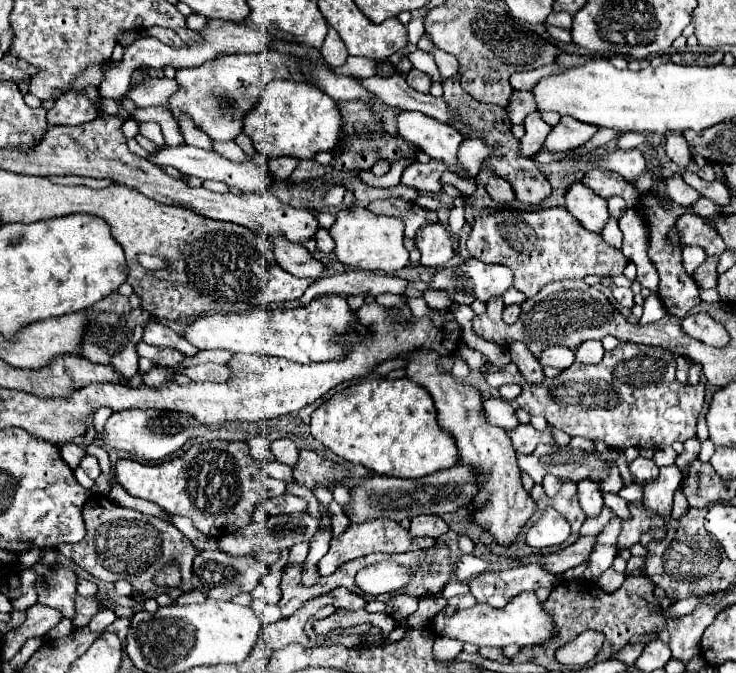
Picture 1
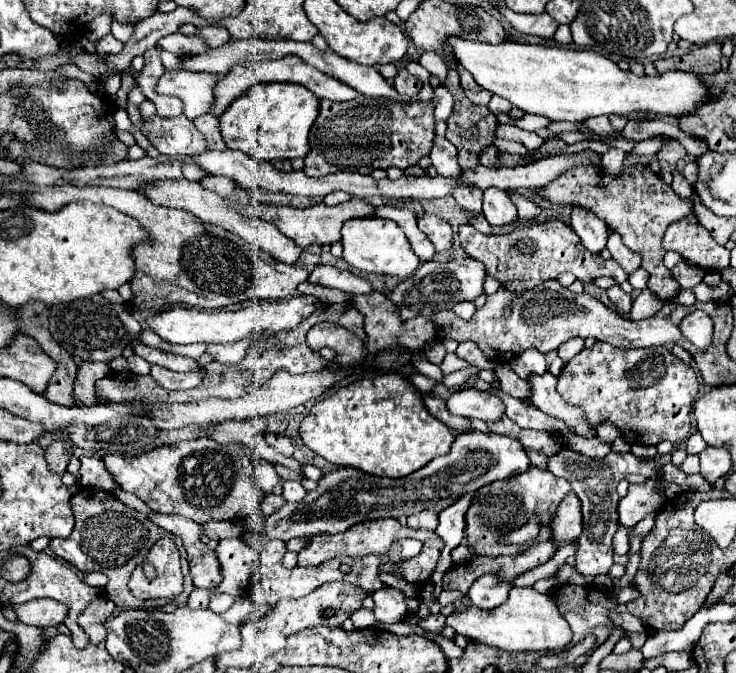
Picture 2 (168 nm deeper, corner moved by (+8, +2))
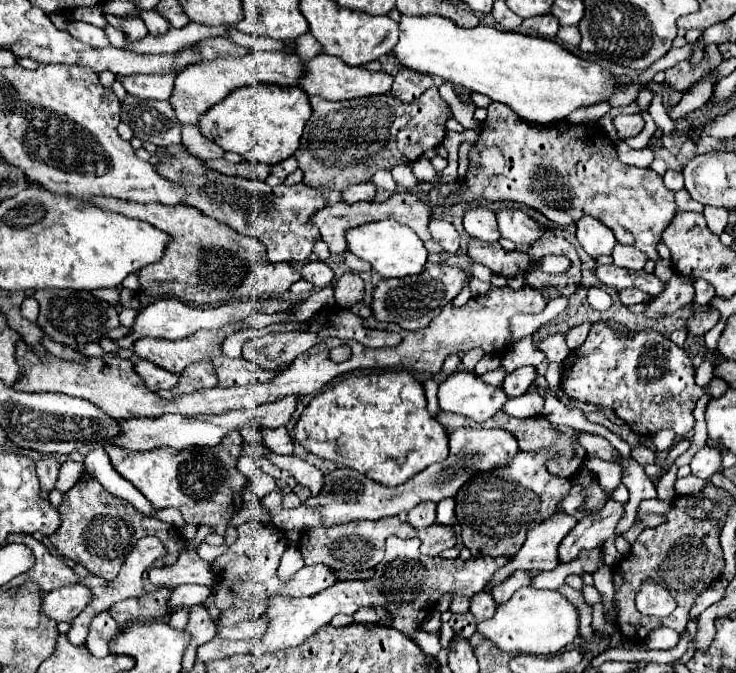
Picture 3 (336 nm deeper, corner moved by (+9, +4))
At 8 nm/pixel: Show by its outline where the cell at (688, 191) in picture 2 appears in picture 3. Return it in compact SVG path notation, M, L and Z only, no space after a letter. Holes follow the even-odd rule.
M684 188L676 192L676 204L678 204L678 210L690 210L690 212L702 212L704 210L704 206L700 206L696 200L692 200Z

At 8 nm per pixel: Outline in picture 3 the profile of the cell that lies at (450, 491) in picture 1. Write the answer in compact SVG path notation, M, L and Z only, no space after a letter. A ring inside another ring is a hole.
M458 428L450 434L450 456L444 462L438 464L430 464L426 470L418 472L414 478L410 478L406 484L400 486L384 486L378 484L370 478L366 478L364 474L352 470L352 468L336 468L334 472L324 476L324 486L320 490L318 496L310 496L306 502L302 502L298 508L292 510L282 510L274 516L274 524L282 530L310 530L310 528L332 528L332 526L340 526L352 520L380 520L386 516L398 516L400 512L408 512L410 508L414 508L418 502L430 500L430 502L440 502L444 498L454 498L458 494L458 490L464 486L464 482L468 482L472 476L480 474L480 472L490 472L498 466L506 466L516 454L518 454L518 442L516 438L512 438L512 434L508 434L506 430L482 430L482 428Z

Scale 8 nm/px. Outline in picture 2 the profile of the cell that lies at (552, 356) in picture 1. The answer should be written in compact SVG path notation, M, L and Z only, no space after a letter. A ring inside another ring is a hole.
M529 348L521 356L515 356L511 360L511 368L523 380L527 380L531 374L545 374L547 372L545 354L537 352L535 348Z

